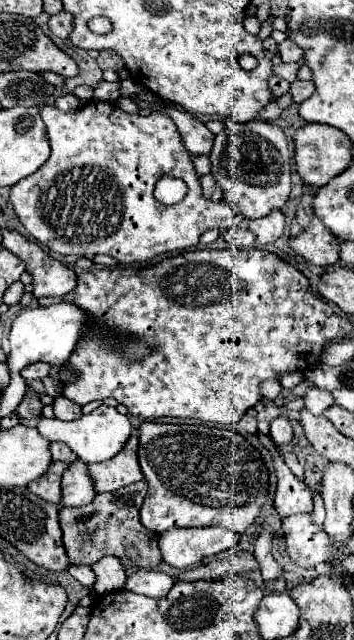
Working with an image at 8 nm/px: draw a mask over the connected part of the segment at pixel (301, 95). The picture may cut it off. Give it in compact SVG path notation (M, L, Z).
M293 81L289 93L293 95L293 103L303 103L313 93L313 81Z

